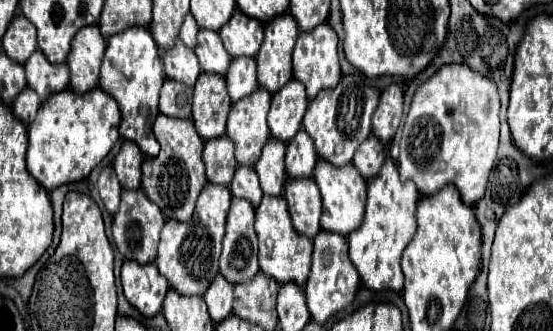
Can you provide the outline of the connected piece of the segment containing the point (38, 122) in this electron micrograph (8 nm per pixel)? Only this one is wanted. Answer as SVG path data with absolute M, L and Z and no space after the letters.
M100 87L92 89L90 93L74 93L72 89L66 89L50 95L40 105L36 119L28 129L26 165L30 175L34 175L36 181L48 191L64 183L86 179L120 139L118 125L118 103Z

